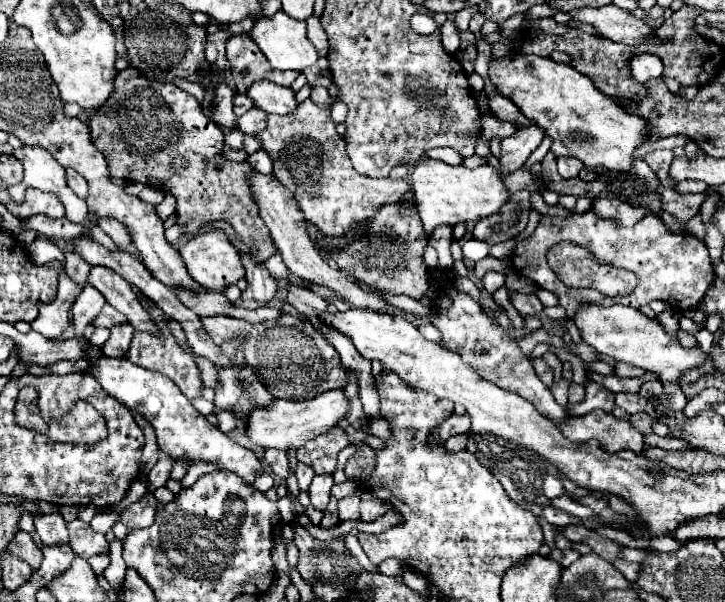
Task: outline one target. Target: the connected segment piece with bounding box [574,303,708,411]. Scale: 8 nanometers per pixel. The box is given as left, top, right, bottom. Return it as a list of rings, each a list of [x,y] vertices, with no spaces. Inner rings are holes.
[[[586,303],[576,311],[574,321],[580,329],[582,341],[588,343],[590,347],[594,347],[594,351],[610,355],[616,361],[624,361],[634,367],[646,369],[648,373],[658,373],[660,381],[664,383],[664,397],[662,397],[664,407],[668,407],[672,411],[684,409],[686,397],[684,397],[682,389],[676,385],[676,381],[686,369],[700,367],[708,359],[708,353],[704,353],[702,349],[686,351],[678,341],[668,337],[668,333],[664,331],[664,327],[658,321],[646,317],[640,309],[634,309],[634,307],[624,307],[624,305],[602,307],[602,305]]]

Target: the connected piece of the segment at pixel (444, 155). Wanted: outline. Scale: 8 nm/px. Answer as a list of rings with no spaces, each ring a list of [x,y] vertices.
[[[430,149],[430,153],[426,153],[426,155],[428,155],[428,157],[434,157],[434,159],[438,159],[438,161],[456,165],[456,167],[460,167],[462,161],[464,161],[454,149]]]

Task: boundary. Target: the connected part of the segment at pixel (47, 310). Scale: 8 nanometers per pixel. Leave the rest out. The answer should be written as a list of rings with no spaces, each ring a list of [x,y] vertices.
[[[58,260],[51,261],[47,265],[52,265],[59,272],[58,295],[50,305],[42,305],[40,315],[32,323],[32,329],[44,335],[46,339],[58,339],[70,327],[68,313],[84,285],[74,285],[74,281],[70,281],[66,274],[62,273]]]

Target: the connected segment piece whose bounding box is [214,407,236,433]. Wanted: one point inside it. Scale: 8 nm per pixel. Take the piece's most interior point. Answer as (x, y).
(229, 421)

